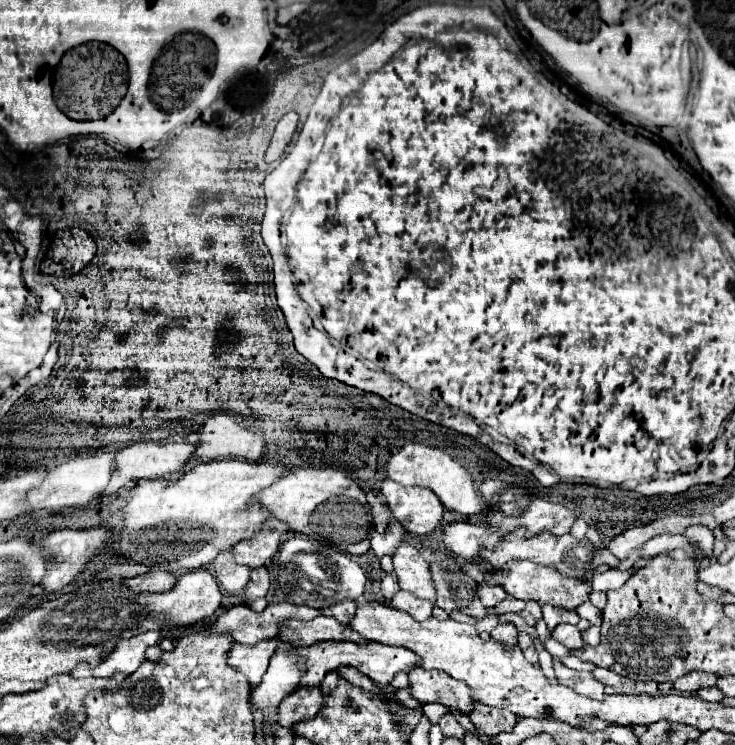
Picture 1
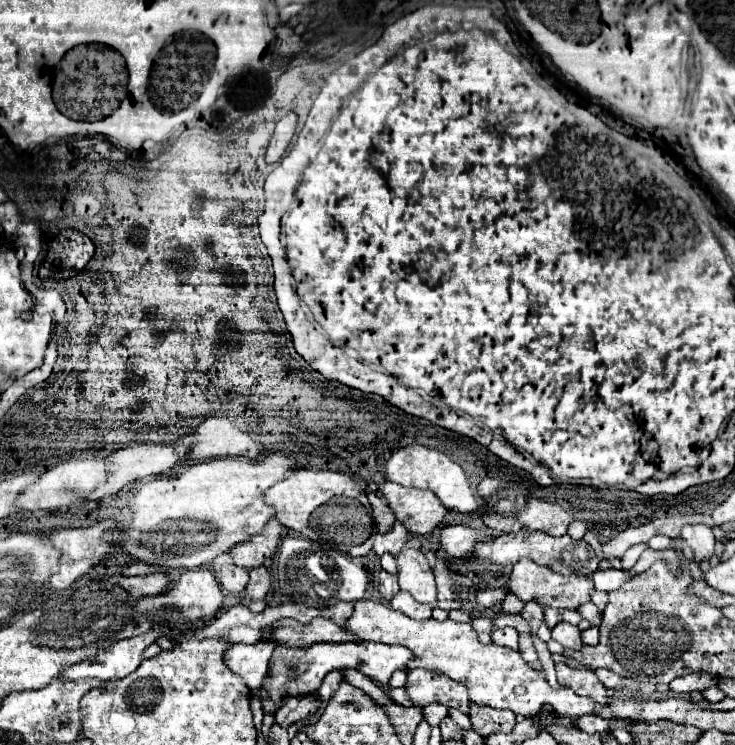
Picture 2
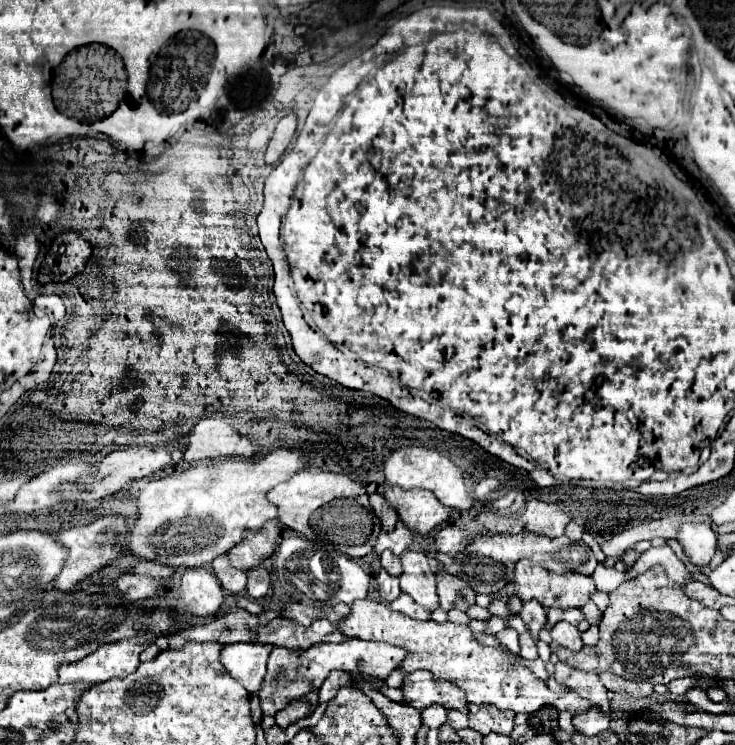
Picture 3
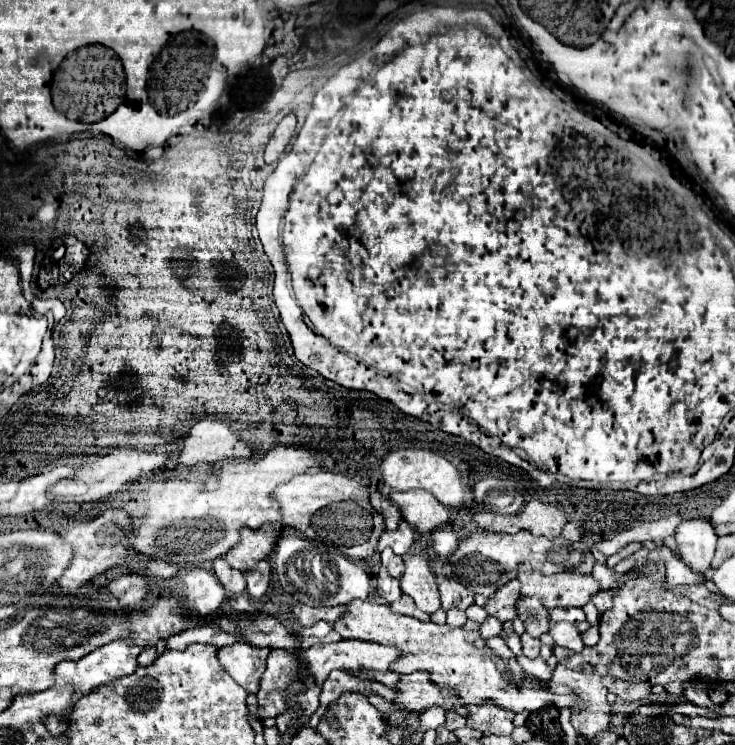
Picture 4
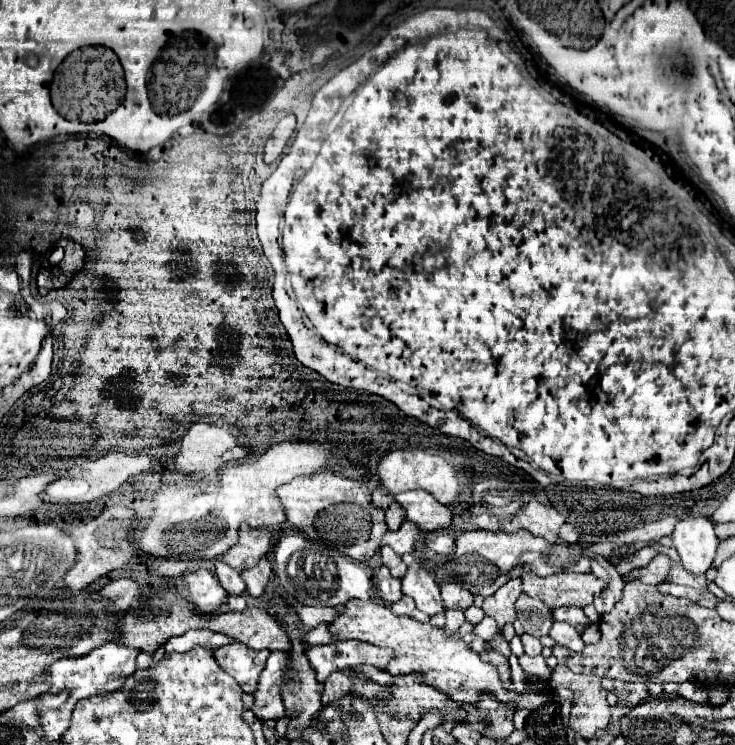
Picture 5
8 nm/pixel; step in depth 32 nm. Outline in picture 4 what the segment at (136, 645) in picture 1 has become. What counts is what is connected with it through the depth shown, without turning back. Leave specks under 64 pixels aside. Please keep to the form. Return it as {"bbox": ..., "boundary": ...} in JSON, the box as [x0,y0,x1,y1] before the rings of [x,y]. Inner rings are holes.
{"bbox":[56,640,144,700],"boundary":[[[116,640],[116,642],[110,642],[110,644],[104,644],[100,648],[96,648],[94,652],[90,652],[88,656],[84,656],[82,660],[66,660],[66,662],[60,662],[56,666],[56,686],[62,686],[62,684],[72,684],[76,688],[76,700],[80,696],[84,696],[84,692],[90,692],[92,688],[100,686],[100,684],[108,684],[116,678],[122,678],[122,676],[128,676],[132,674],[136,668],[138,668],[138,654],[142,652],[144,648],[142,646],[136,646],[136,644],[130,644],[128,640]]]}

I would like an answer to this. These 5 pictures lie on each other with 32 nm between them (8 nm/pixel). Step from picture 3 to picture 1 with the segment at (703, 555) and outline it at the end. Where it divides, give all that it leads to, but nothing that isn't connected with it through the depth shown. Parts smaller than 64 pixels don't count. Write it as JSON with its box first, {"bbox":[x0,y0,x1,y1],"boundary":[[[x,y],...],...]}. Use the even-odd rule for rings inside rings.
{"bbox":[684,526,714,556],"boundary":[[[690,526],[686,528],[684,532],[690,540],[690,544],[696,544],[702,548],[704,556],[710,556],[712,554],[712,542],[714,542],[714,534],[706,528],[706,526]]]}

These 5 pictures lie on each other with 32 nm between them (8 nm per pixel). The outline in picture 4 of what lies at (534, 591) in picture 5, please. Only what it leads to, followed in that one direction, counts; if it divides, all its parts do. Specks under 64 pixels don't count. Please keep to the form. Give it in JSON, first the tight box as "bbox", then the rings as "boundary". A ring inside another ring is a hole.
{"bbox":[518,562,598,608],"boundary":[[[522,562],[518,566],[518,582],[520,596],[538,598],[546,608],[570,608],[590,602],[592,594],[598,592],[598,582],[592,576],[564,572],[564,574],[542,574],[532,568],[530,562]]]}

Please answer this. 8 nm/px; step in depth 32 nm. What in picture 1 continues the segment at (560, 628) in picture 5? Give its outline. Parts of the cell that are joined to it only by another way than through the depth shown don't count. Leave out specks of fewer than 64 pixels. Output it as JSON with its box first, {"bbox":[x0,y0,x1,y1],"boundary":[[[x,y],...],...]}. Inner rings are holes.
{"bbox":[552,624,584,650],"boundary":[[[558,624],[554,628],[554,632],[552,632],[552,638],[556,638],[560,644],[564,644],[570,650],[578,650],[578,648],[584,646],[580,630],[576,626],[572,626],[572,624]]]}

